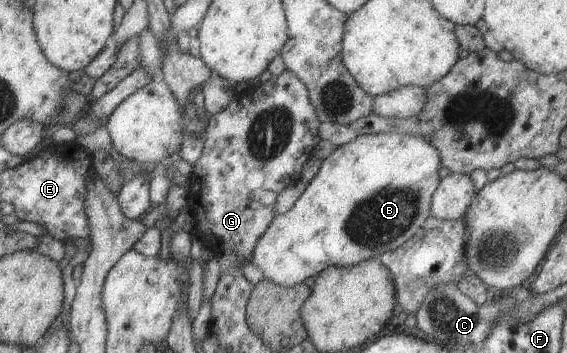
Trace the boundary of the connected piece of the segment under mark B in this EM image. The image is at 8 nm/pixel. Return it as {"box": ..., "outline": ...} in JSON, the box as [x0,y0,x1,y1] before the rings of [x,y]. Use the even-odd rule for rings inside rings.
{"box":[250,132,441,287],"outline":[[[397,132],[362,135],[353,141],[336,147],[323,160],[321,168],[304,188],[303,193],[297,198],[293,207],[288,212],[281,212],[281,214],[275,216],[274,220],[267,226],[266,232],[254,245],[250,262],[263,272],[263,279],[281,287],[291,287],[295,284],[303,283],[310,276],[316,276],[327,266],[352,266],[369,258],[376,259],[386,251],[393,251],[395,248],[401,247],[418,232],[418,229],[430,216],[432,195],[440,182],[438,170],[441,166],[438,151],[427,140],[423,137]]]}

